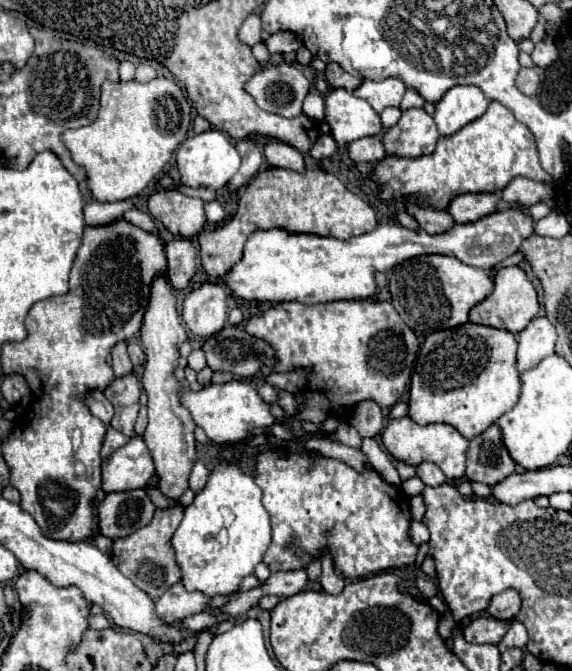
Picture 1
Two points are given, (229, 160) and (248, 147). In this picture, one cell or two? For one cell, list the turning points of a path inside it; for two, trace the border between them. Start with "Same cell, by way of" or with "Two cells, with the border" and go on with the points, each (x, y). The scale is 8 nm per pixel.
Two cells, with the border (227, 187), (229, 182), (232, 180), (232, 177), (238, 172), (238, 169), (241, 165), (241, 157), (238, 153), (238, 150), (236, 149), (234, 141)

